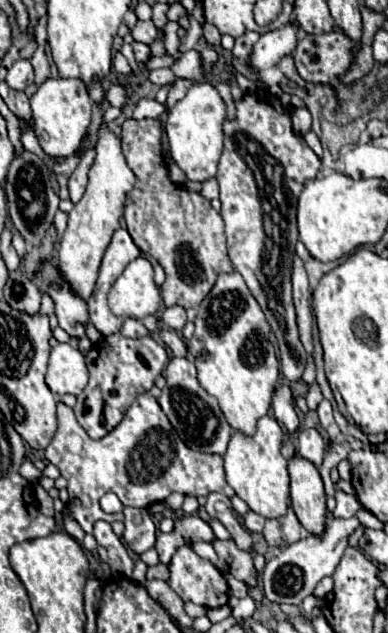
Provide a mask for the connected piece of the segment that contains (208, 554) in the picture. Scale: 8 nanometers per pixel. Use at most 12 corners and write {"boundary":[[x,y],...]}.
{"boundary":[[193,543],[190,546],[202,558],[221,566],[212,544]]}

